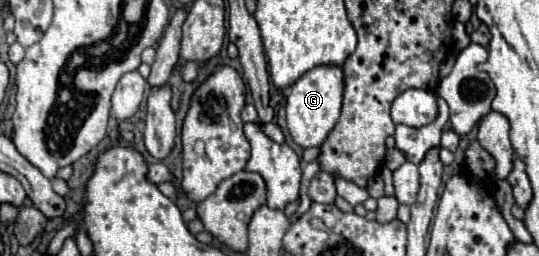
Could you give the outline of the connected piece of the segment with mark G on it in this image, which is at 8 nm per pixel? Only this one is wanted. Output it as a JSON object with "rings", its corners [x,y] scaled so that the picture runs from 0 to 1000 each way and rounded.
{"rings":[[[623,250],[583,258],[542,328],[531,375],[531,477],[549,563],[571,578],[571,570],[594,570],[605,547],[609,516],[627,477],[635,359],[638,359],[638,281]]]}

